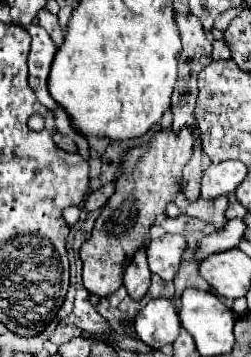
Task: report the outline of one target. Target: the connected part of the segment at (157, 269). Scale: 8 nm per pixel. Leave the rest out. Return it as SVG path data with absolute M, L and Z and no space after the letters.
M163 235L155 239L151 245L147 245L147 261L151 273L159 275L165 283L173 281L181 255L185 251L185 237L183 235Z

